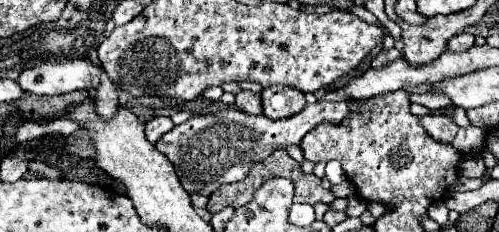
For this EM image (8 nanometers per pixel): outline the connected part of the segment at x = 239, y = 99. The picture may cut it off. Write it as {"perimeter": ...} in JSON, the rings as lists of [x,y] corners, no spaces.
{"perimeter":[[[246,90],[236,94],[236,110],[246,112],[246,114],[262,114],[264,112],[262,104],[260,104],[260,98],[252,92],[246,92]]]}

